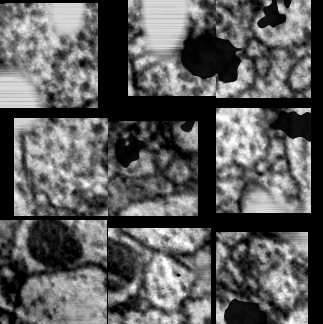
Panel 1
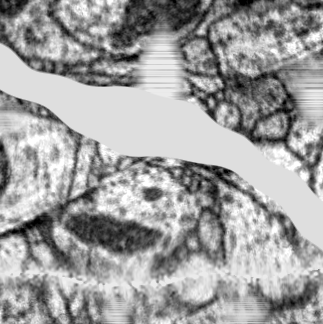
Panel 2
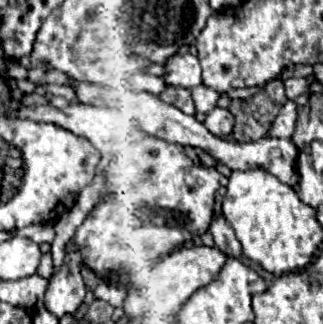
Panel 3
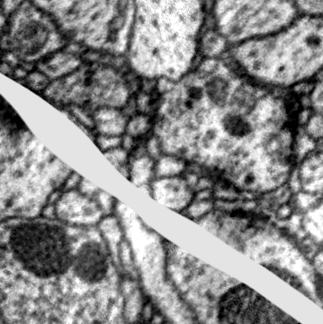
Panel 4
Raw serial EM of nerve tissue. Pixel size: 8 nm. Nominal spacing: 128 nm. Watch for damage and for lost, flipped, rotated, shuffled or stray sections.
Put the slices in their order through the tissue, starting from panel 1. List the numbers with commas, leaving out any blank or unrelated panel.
1, 4, 3, 2

